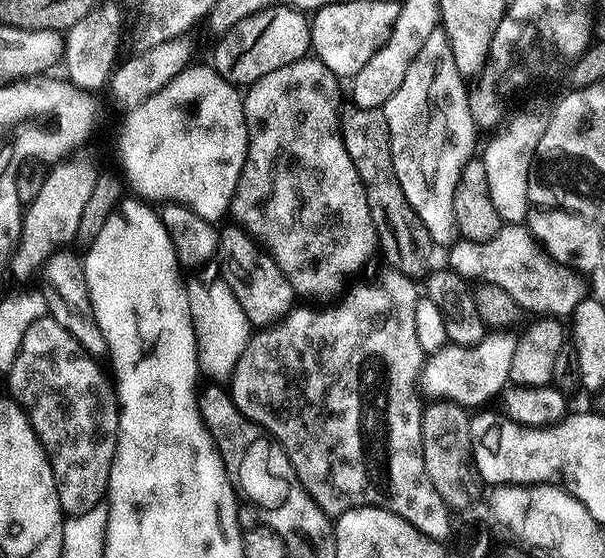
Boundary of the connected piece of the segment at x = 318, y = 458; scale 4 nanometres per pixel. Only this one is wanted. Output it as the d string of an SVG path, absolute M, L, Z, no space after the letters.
M392 270L386 271L386 273L378 284L363 284L359 288L350 287L344 298L337 302L342 302L342 304L334 303L332 306L324 307L327 309L323 312L315 312L311 308L297 306L280 323L271 328L254 331L250 335L243 354L239 354L239 362L228 381L227 391L232 396L237 409L247 418L251 418L251 422L255 422L260 428L265 429L281 445L299 478L301 487L307 490L309 497L330 518L342 516L352 508L385 508L399 518L411 522L411 526L415 526L431 539L445 542L448 541L449 536L451 509L445 505L443 498L439 498L439 490L435 490L435 486L431 486L431 478L427 478L427 466L423 462L423 438L421 437L423 400L419 395L419 381L427 354L419 346L419 337L415 334L415 306L419 299L419 288L418 285L417 288L413 285L416 284L414 277Z

